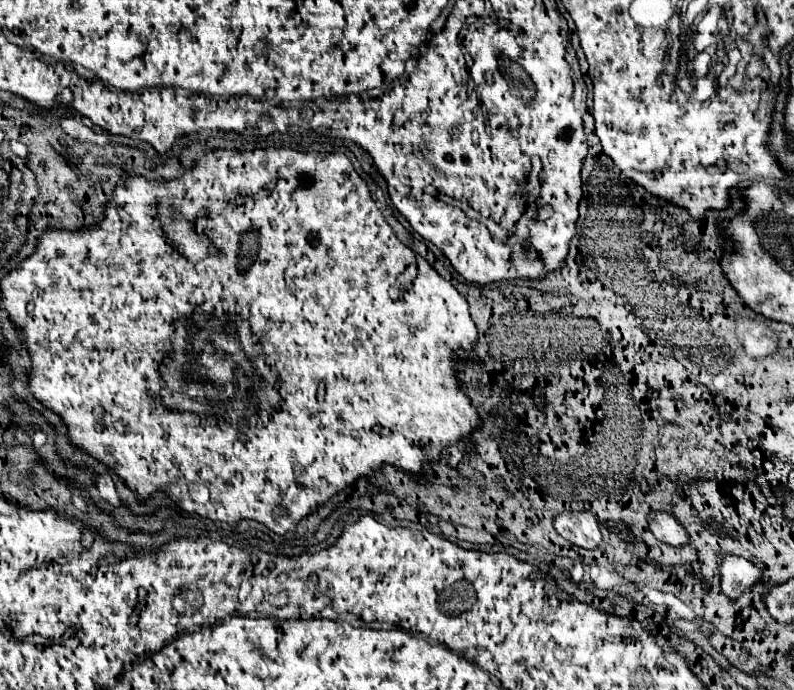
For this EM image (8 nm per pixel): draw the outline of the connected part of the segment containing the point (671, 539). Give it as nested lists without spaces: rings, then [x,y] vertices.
[[[653,511],[653,513],[651,513],[649,527],[651,527],[653,535],[655,535],[659,541],[663,541],[663,543],[681,547],[681,545],[685,545],[685,543],[689,541],[687,531],[673,519],[673,515],[669,515],[669,513],[665,513],[665,511]]]

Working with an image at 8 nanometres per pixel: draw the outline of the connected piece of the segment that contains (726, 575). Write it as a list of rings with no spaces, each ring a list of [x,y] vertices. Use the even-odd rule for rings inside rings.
[[[725,555],[721,563],[721,589],[727,597],[737,599],[745,589],[753,587],[761,577],[759,569],[743,557]]]

